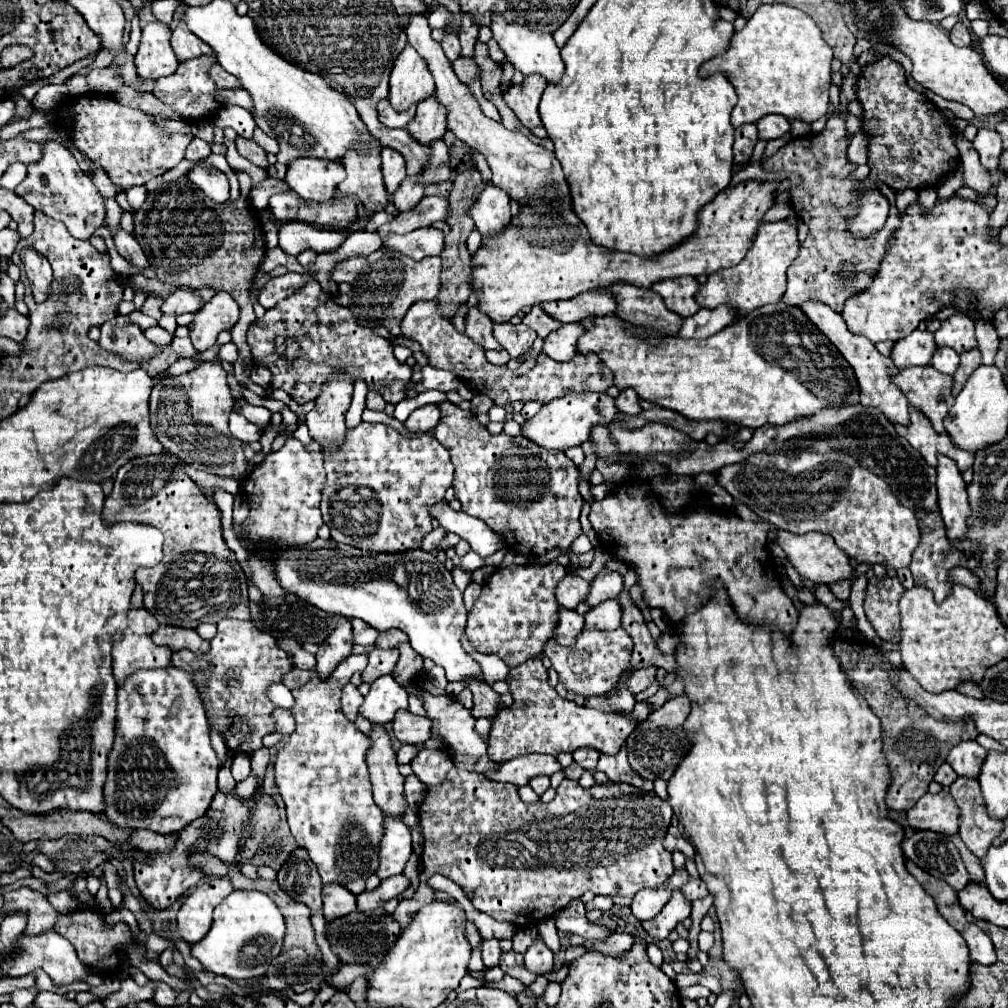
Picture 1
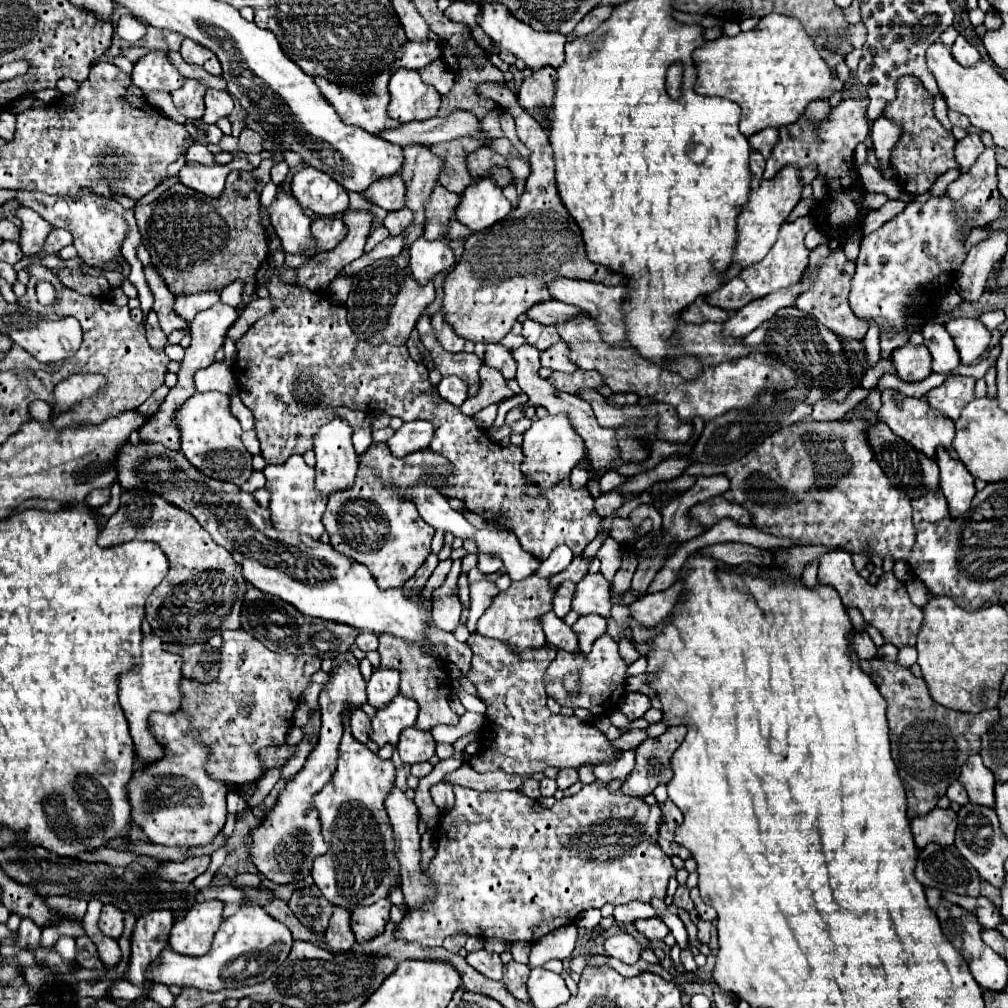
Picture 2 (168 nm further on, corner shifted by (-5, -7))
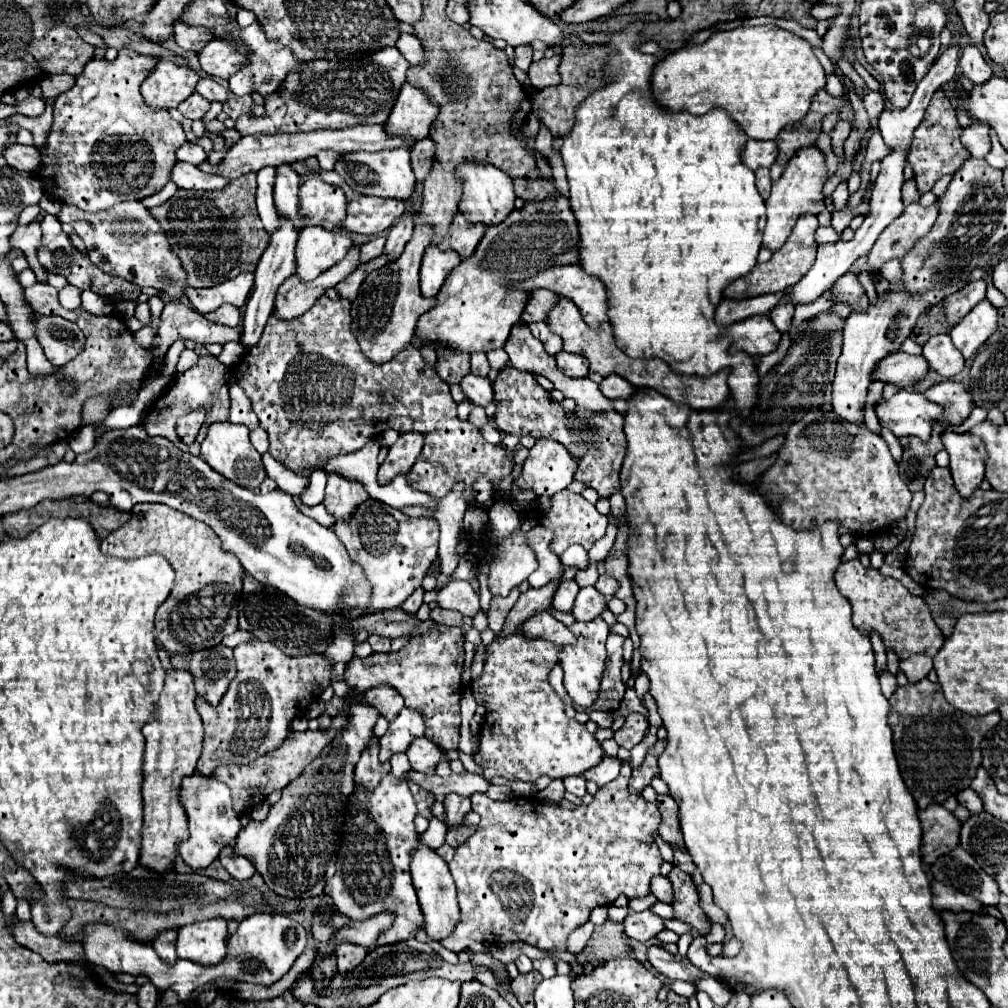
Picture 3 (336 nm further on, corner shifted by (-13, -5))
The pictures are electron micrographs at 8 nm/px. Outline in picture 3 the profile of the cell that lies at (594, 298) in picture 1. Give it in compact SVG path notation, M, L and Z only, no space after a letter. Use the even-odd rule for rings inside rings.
M536 288L536 290L530 290L528 292L528 304L524 308L524 314L522 314L522 320L528 324L528 322L538 322L538 320L546 320L548 316L548 310L556 304L556 294L550 292L550 290L542 290L542 288Z

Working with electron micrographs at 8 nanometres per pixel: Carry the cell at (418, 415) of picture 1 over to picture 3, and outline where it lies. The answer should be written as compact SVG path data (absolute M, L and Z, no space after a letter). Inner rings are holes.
M408 432L400 436L396 444L390 448L384 464L378 470L380 484L388 484L388 480L394 480L398 474L408 474L416 464L416 458L420 456L422 444L424 444L422 434Z

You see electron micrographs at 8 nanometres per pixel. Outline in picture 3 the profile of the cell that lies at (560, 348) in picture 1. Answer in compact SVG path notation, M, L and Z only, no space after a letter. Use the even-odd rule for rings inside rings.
M560 352L556 356L558 368L568 376L568 378L586 378L588 376L588 360L578 354L568 354Z

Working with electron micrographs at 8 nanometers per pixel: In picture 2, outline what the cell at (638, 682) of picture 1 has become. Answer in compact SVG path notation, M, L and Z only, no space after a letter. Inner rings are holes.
M628 692L620 704L620 710L628 718L640 718L650 708L650 698L642 692Z

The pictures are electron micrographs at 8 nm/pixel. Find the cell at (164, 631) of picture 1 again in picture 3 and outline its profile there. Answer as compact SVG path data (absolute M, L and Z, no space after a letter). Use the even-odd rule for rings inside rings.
M224 646L224 652L200 650L190 654L176 654L170 658L172 668L184 668L196 678L196 694L208 700L208 704L218 704L228 690L228 684L236 676L236 664L232 650Z

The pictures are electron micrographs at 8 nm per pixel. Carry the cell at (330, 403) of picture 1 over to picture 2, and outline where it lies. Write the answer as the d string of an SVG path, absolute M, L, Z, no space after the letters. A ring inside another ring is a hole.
M336 416L328 424L320 426L314 434L314 454L316 454L316 488L322 494L332 494L334 490L344 490L354 484L354 476L358 472L358 456L352 446L352 428L348 420Z

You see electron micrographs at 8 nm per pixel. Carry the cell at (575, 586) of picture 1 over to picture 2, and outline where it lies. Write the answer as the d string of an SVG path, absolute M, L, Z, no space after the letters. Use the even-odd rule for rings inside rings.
M566 580L558 586L556 594L554 594L554 614L558 618L564 618L570 610L572 610L572 598L574 598L574 590L576 590L576 584Z

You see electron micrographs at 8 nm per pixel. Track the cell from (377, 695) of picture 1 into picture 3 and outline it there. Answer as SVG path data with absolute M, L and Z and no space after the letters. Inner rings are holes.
M404 708L394 722L390 722L388 732L380 738L380 762L388 762L392 754L406 752L414 738L424 736L424 718L410 708Z

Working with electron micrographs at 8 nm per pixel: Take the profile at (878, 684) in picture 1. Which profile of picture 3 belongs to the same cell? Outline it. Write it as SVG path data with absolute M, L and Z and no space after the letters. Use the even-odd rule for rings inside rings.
M926 678L918 684L898 688L892 694L890 704L892 712L888 722L894 732L894 752L902 780L918 808L942 804L946 798L968 788L982 762L980 742L984 734L1000 722L1000 714L992 712L976 718L968 716L946 702L940 684L932 684Z

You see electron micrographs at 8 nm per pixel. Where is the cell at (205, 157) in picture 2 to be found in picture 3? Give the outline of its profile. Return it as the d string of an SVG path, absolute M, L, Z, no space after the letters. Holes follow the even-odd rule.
M186 142L184 146L180 146L176 150L176 160L180 162L188 162L188 164L200 164L206 160L206 152L202 150L202 146L194 144L194 142Z

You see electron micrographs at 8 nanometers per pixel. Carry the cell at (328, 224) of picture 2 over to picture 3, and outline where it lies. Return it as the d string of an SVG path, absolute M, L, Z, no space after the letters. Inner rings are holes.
M320 226L300 230L296 244L296 276L300 276L300 280L314 280L320 272L338 264L350 248L350 236L340 228L334 232Z

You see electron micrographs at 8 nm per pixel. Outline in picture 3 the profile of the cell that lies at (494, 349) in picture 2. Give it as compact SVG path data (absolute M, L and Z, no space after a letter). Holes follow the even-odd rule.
M506 366L498 372L494 380L494 400L502 402L496 406L494 424L504 434L516 436L532 436L536 440L552 438L560 442L570 456L578 462L578 470L574 480L584 482L586 488L598 492L600 498L610 498L614 492L620 490L618 474L622 468L622 460L626 454L626 438L624 438L624 416L616 410L608 412L588 412L580 410L580 416L568 412L558 402L552 404L550 392L546 392L534 376L528 372L520 372L512 366Z

